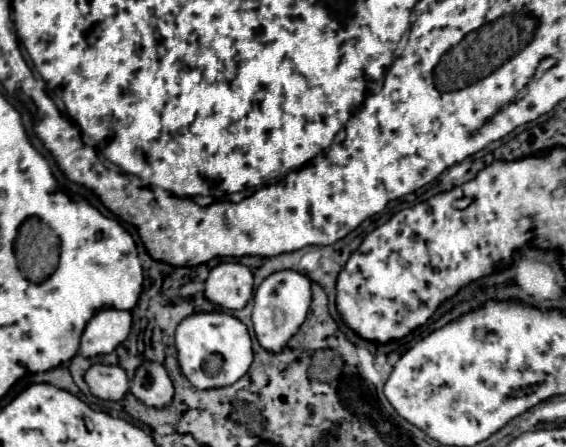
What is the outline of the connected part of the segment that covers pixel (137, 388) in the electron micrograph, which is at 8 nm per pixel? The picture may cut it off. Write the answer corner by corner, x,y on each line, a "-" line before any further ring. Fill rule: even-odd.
145,362
131,382
131,394
151,408
169,406
169,400
173,400
173,384
163,364

